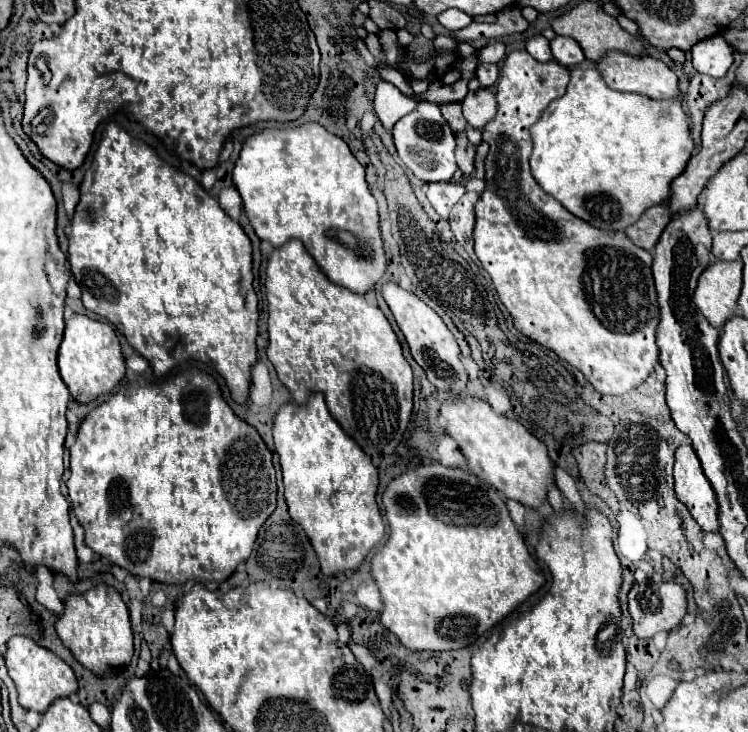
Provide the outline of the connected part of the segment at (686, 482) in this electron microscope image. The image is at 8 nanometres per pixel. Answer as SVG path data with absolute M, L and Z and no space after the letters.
M680 446L676 450L674 480L678 500L686 504L700 528L706 532L718 532L718 498L712 484L704 476L700 460L692 446Z

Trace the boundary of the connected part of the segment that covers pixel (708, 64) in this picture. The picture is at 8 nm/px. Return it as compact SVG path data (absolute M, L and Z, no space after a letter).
M712 36L692 48L692 64L698 72L722 78L732 66L732 48L722 36Z

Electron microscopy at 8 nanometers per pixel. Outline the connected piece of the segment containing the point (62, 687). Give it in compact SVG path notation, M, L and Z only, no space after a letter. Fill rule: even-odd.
M12 636L8 640L8 650L6 650L6 668L10 678L16 684L18 690L18 700L26 710L36 710L36 712L46 712L48 706L62 696L70 696L72 692L78 690L74 670L58 658L54 652L38 646L32 638L28 636Z

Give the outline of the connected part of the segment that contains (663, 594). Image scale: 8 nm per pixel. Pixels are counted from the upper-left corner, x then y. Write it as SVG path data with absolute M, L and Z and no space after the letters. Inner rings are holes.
M636 582L628 592L630 616L634 622L634 634L638 638L652 638L660 630L672 630L686 614L686 590L676 582Z

